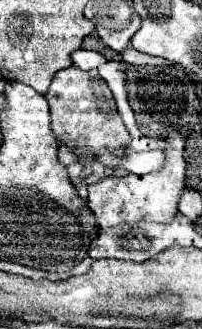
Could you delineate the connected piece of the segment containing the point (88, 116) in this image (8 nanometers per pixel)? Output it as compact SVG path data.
M75 65L61 69L45 93L51 109L51 129L59 145L69 147L81 161L95 161L103 151L111 151L121 157L123 149L129 145L131 135L127 133L121 115L117 113L111 89L101 81L97 69L83 71Z

